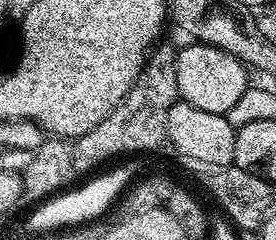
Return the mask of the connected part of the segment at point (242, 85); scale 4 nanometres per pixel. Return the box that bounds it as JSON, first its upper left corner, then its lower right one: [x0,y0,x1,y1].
[176,44,250,115]

